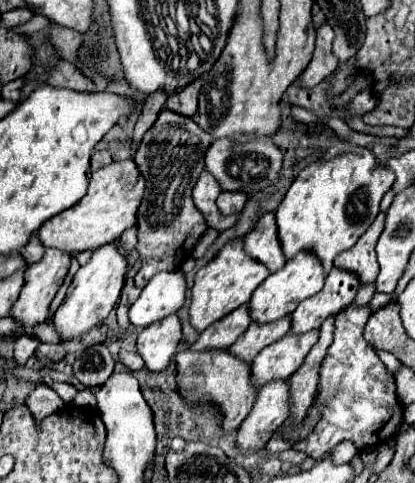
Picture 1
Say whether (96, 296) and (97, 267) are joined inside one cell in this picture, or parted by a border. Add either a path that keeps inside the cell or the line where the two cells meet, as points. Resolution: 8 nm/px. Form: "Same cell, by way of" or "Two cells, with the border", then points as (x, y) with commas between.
Same cell, by way of (95, 281)

